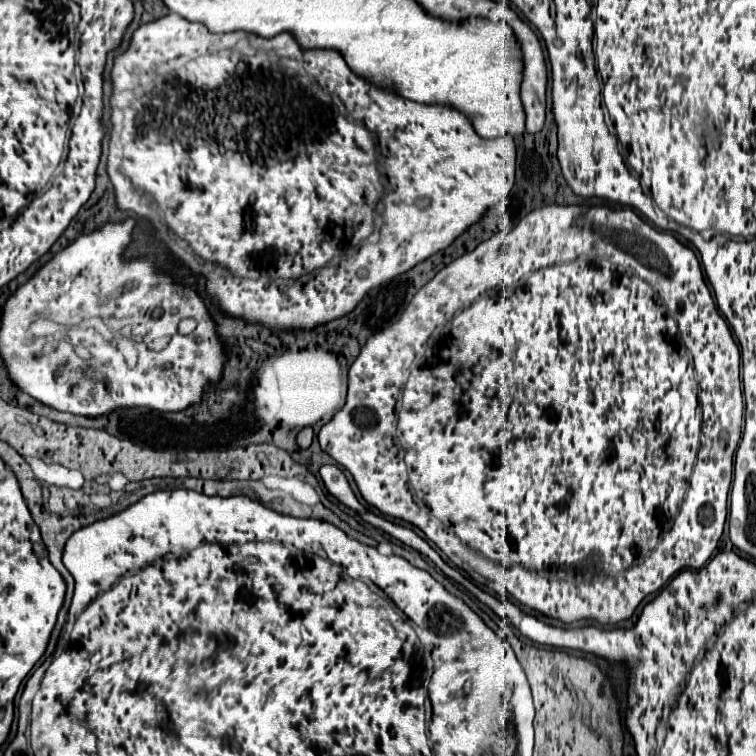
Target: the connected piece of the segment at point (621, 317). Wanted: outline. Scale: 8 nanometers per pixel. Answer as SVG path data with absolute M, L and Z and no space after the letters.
M550 204L544 208L536 208L532 210L526 218L520 220L520 224L510 230L504 236L502 242L502 254L498 250L492 250L492 238L488 242L482 242L476 246L476 250L462 254L460 258L456 258L454 262L450 262L448 266L444 266L426 286L420 288L420 292L414 294L414 298L410 300L410 304L406 306L406 310L400 314L400 318L390 324L388 328L376 332L374 336L368 338L368 342L364 344L364 348L360 350L358 358L354 360L354 364L350 366L348 372L348 400L344 404L344 408L320 428L318 440L320 440L320 448L330 454L338 464L342 464L344 468L350 470L350 474L354 476L358 490L362 494L362 498L378 508L382 514L410 522L412 526L420 528L428 540L432 540L448 558L454 566L458 566L460 570L464 570L474 582L488 586L494 592L504 594L504 590L514 596L520 604L548 616L548 618L556 618L564 624L572 624L572 622L580 622L580 620L594 620L598 624L616 624L622 620L628 620L636 606L652 592L658 592L666 582L670 582L680 570L688 568L688 570L698 570L702 568L708 558L712 556L712 552L718 546L718 540L722 536L724 530L724 522L728 516L728 498L732 484L732 458L734 452L738 448L740 436L742 436L742 416L744 416L744 398L742 398L742 388L740 388L740 348L736 346L732 332L728 328L728 324L724 322L724 318L720 316L720 312L716 310L716 304L712 300L712 294L704 282L702 276L702 268L700 262L696 258L696 254L684 246L682 242L678 242L670 232L658 230L650 226L646 220L642 220L640 216L632 210L632 208L608 208L604 204Z

